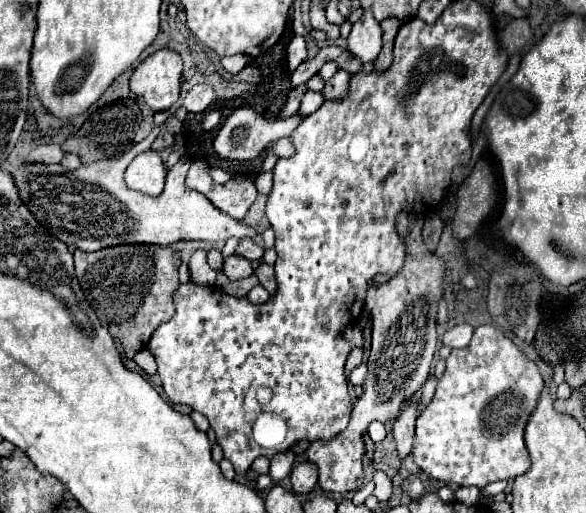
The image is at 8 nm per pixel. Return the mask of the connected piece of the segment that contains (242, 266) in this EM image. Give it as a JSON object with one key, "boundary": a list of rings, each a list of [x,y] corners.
{"boundary":[[[231,255],[225,259],[225,267],[223,267],[223,273],[231,279],[231,281],[239,281],[239,279],[245,279],[249,275],[253,275],[253,267],[251,267],[251,261],[239,257],[239,255]]]}

